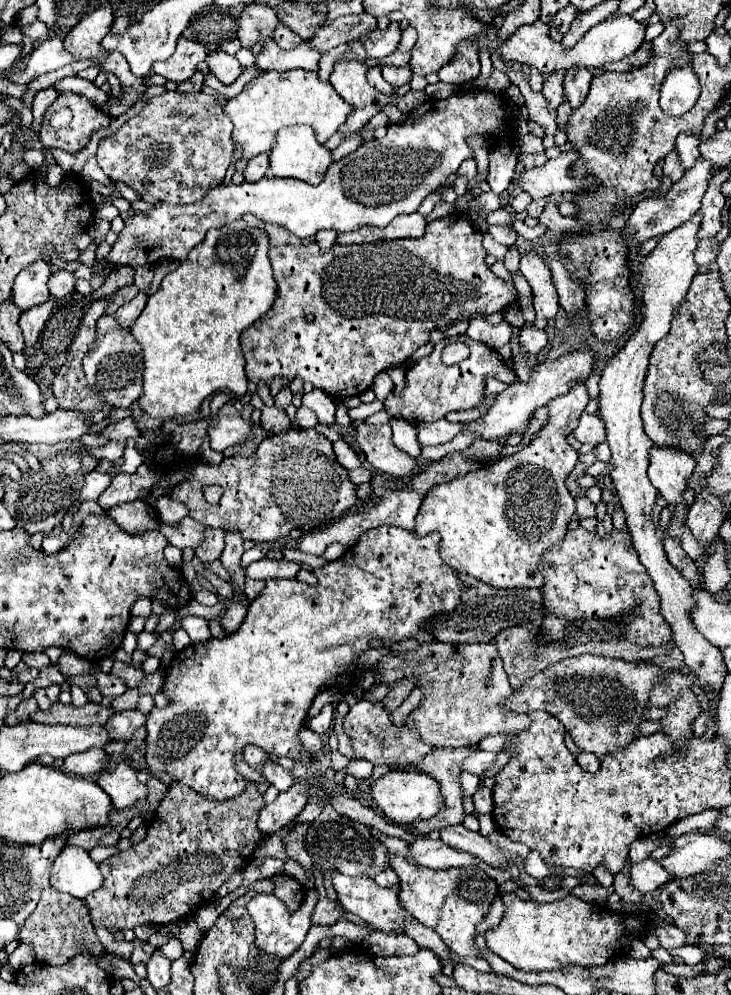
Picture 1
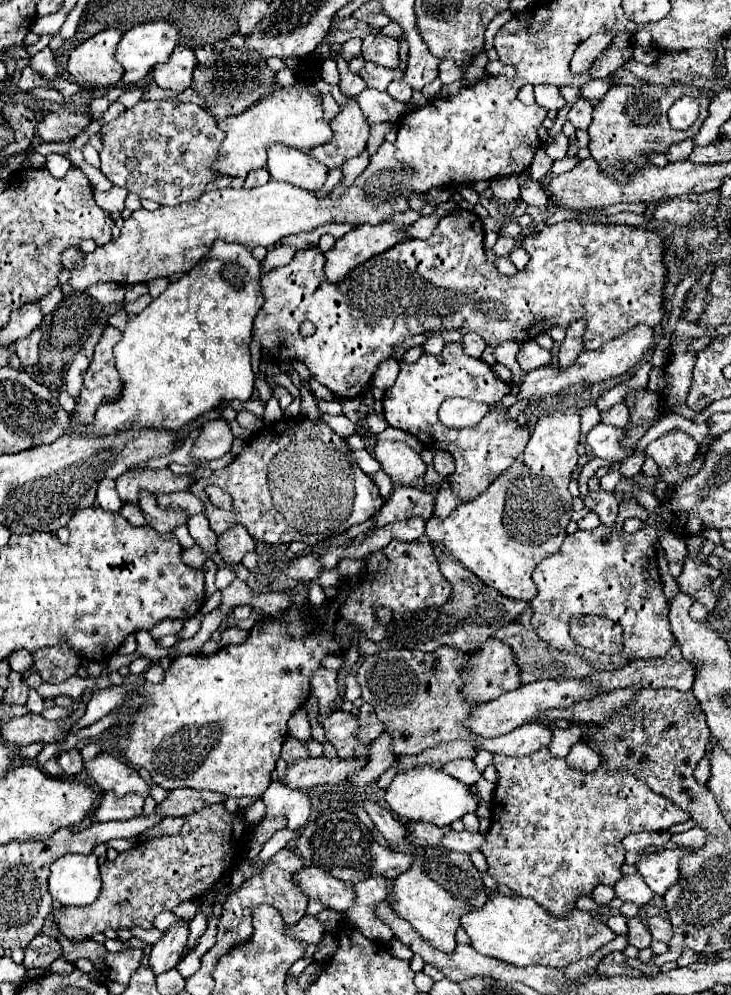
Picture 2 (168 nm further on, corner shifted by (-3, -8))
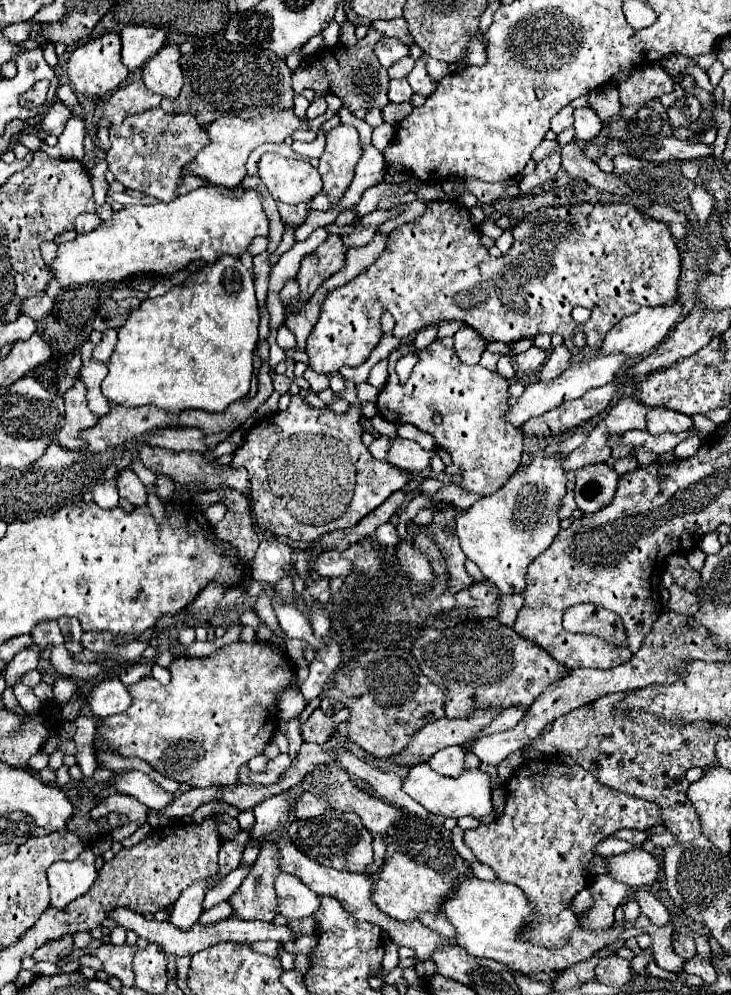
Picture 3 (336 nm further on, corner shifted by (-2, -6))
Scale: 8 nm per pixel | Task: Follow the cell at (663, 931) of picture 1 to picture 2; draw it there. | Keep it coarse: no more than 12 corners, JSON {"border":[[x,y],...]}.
{"border":[[649,918],[647,926],[653,940],[667,942],[673,936],[671,922]]}

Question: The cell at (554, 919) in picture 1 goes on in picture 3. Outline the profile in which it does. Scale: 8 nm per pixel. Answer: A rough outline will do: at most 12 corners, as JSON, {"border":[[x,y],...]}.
{"border":[[462,880],[442,912],[468,954],[524,974],[564,972],[624,926],[566,946],[524,938],[540,918],[518,886]]}

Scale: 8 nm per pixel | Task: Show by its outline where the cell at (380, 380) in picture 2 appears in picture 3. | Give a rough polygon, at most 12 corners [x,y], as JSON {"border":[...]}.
{"border":[[380,360],[368,376],[378,390],[386,384],[386,360]]}

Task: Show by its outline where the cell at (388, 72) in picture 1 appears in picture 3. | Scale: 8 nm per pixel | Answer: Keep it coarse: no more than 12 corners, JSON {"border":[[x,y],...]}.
{"border":[[390,80],[390,102],[410,102],[412,88],[402,80]]}

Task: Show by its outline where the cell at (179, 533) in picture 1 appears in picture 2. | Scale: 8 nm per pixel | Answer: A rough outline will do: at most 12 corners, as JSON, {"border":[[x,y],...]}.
{"border":[[141,492],[147,524],[167,534],[187,522],[187,512],[159,508],[155,496]]}

